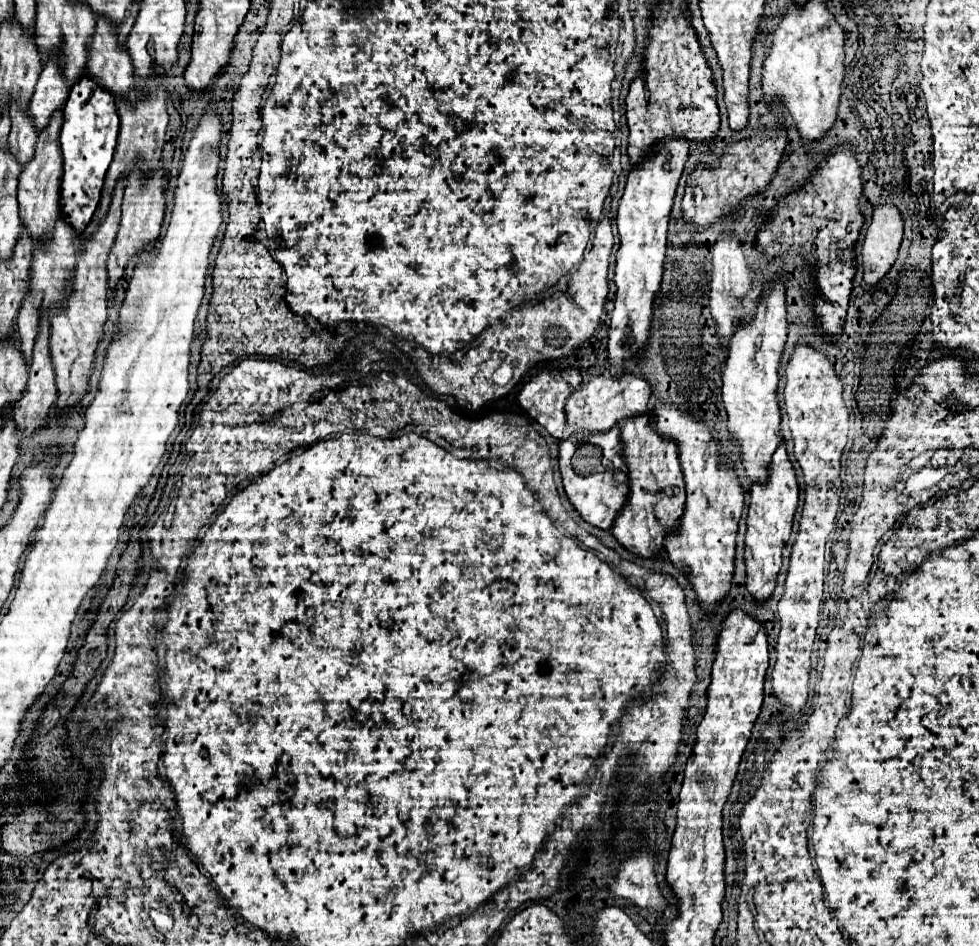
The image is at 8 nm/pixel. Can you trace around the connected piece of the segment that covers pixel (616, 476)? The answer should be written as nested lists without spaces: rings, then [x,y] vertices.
[[[612,427],[610,433],[600,433],[600,435],[592,435],[594,441],[588,439],[588,443],[596,445],[602,449],[602,457],[606,457],[606,461],[610,461],[610,465],[606,465],[606,469],[602,473],[590,475],[586,479],[576,479],[578,475],[574,473],[574,467],[570,465],[570,459],[574,457],[574,445],[576,443],[564,443],[560,441],[560,473],[562,473],[562,481],[564,481],[564,491],[568,495],[568,501],[574,505],[574,509],[578,511],[578,515],[604,531],[610,531],[610,525],[614,525],[614,517],[618,517],[618,513],[622,511],[622,505],[626,505],[626,497],[628,497],[628,477],[626,477],[626,463],[622,463],[622,441],[620,441],[620,427]]]

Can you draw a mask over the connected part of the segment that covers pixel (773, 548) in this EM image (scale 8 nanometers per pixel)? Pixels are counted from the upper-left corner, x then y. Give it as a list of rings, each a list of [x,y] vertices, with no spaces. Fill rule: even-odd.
[[[782,443],[776,449],[774,459],[770,463],[770,481],[766,485],[754,483],[750,487],[744,559],[746,559],[746,589],[750,591],[756,603],[768,601],[776,587],[776,577],[782,565],[782,549],[792,533],[796,507],[798,507],[798,483],[796,483],[794,467],[786,453],[786,445]]]

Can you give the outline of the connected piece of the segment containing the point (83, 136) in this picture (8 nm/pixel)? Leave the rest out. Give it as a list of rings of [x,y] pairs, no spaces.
[[[82,77],[72,89],[64,107],[64,123],[60,131],[60,147],[62,147],[62,183],[60,183],[60,211],[70,217],[70,225],[74,225],[74,235],[84,231],[90,223],[98,203],[100,191],[110,167],[116,137],[118,137],[118,111],[114,97],[104,91],[92,77]]]

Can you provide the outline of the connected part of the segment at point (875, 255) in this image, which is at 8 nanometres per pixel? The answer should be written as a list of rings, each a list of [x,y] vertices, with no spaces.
[[[878,203],[872,213],[872,223],[866,231],[862,245],[864,255],[864,281],[868,285],[878,283],[894,265],[900,241],[904,235],[904,223],[900,211],[892,203]]]

